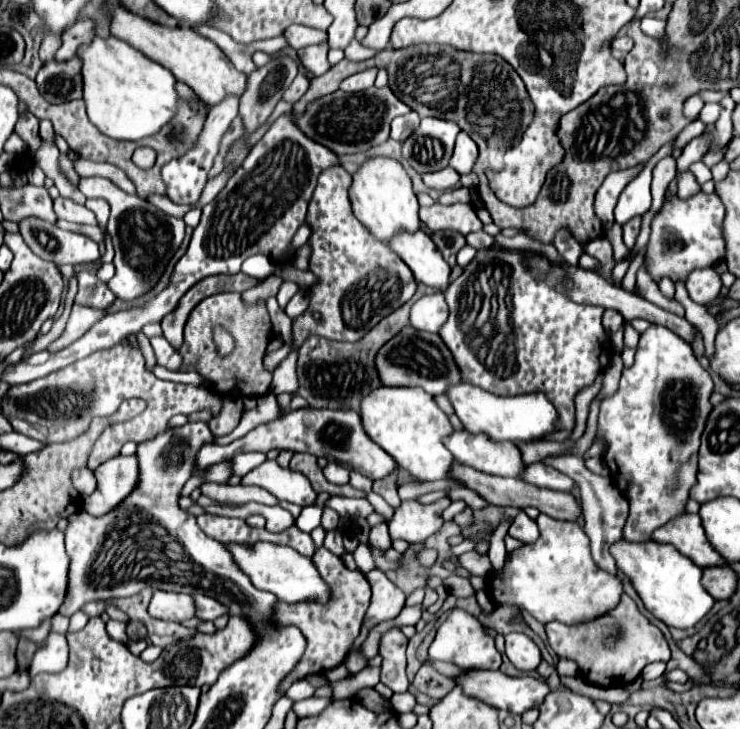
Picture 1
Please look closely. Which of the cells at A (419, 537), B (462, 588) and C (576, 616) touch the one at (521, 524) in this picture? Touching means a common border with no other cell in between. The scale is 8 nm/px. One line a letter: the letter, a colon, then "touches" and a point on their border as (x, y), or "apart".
A: apart
B: apart
C: touches (538, 536)

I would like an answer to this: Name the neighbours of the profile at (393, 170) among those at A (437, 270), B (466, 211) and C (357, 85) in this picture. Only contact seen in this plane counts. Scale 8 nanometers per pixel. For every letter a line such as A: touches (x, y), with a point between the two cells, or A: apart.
A: touches (404, 232)
B: touches (419, 217)
C: apart

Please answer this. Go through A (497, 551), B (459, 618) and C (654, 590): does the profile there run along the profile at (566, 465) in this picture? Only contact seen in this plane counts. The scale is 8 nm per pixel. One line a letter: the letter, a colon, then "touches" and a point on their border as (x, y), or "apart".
A: apart
B: apart
C: touches (611, 553)

